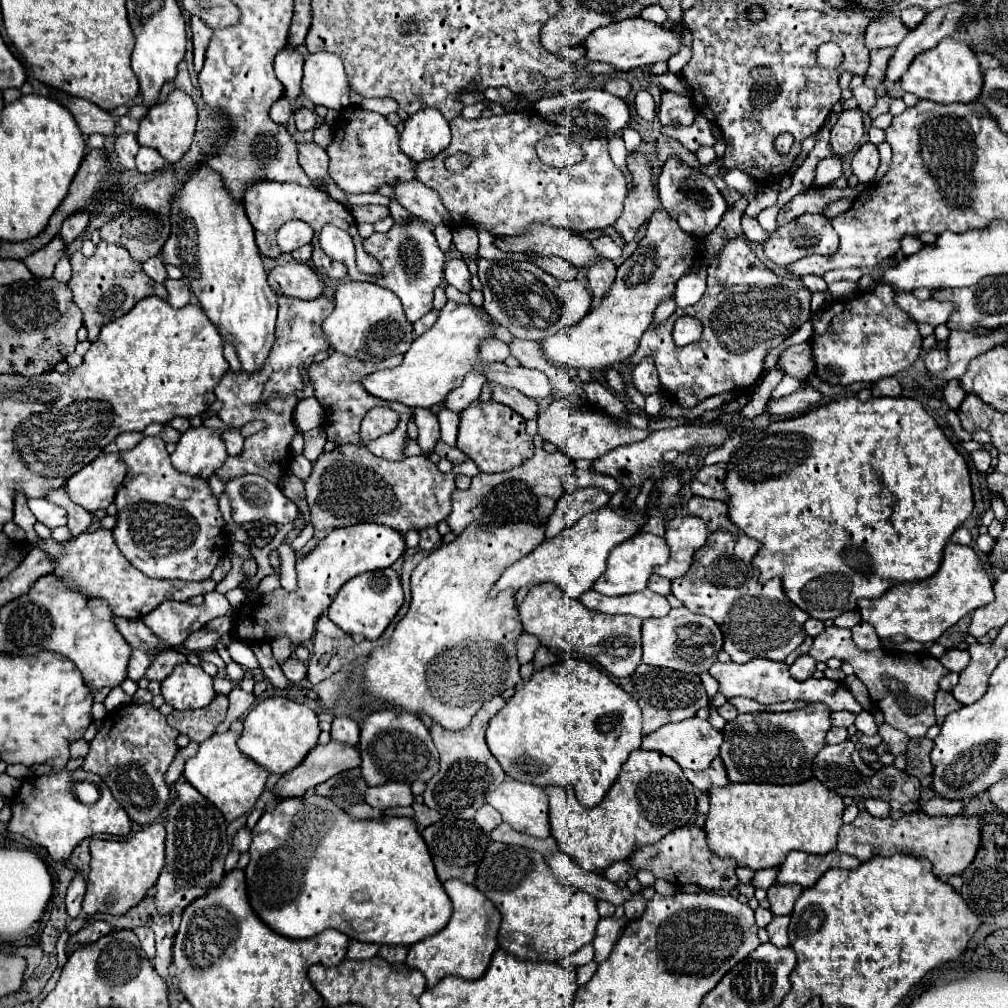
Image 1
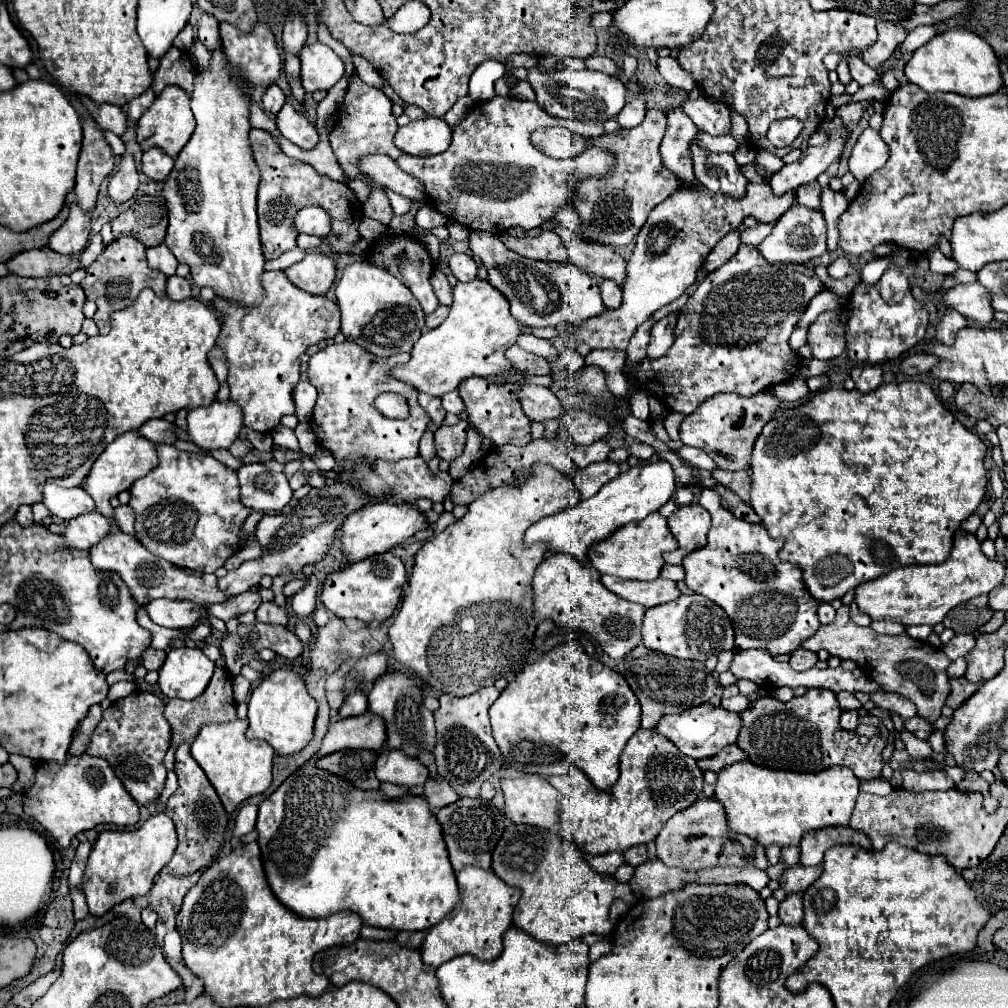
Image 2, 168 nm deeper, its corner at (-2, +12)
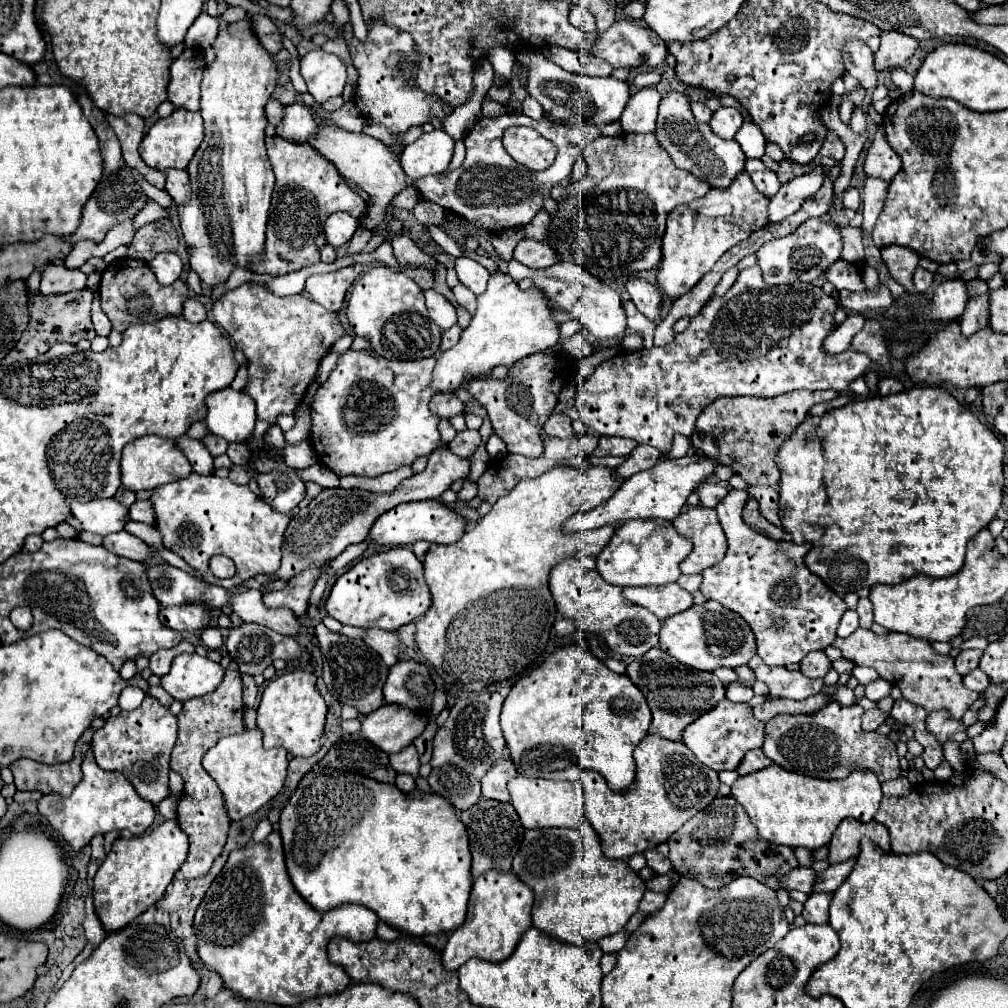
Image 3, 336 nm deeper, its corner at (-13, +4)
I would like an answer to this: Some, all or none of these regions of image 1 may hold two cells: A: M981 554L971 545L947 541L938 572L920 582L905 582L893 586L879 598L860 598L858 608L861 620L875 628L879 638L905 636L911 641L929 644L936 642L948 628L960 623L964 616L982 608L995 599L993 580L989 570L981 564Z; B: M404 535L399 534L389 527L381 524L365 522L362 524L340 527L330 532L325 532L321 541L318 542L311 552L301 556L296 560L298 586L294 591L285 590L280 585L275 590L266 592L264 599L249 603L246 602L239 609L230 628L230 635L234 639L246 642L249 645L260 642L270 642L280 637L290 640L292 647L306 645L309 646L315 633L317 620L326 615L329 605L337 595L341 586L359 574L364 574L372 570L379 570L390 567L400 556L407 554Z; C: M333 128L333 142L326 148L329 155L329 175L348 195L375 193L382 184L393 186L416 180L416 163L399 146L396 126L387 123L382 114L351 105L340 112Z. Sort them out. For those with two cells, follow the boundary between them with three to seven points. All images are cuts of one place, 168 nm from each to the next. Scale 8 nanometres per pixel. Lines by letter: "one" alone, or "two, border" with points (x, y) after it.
A: one
B: one
C: one

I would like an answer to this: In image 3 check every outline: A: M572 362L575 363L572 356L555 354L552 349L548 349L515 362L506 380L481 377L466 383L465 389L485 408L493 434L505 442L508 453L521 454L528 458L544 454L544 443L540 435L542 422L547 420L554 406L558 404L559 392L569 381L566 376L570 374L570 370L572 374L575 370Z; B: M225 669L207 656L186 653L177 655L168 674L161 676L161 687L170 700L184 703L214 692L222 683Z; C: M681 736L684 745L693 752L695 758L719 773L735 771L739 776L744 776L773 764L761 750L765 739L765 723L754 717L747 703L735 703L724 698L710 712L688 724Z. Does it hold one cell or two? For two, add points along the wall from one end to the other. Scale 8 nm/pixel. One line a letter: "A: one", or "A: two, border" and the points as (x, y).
A: one
B: one
C: two, border (760, 749), (751, 749), (740, 760), (735, 770)

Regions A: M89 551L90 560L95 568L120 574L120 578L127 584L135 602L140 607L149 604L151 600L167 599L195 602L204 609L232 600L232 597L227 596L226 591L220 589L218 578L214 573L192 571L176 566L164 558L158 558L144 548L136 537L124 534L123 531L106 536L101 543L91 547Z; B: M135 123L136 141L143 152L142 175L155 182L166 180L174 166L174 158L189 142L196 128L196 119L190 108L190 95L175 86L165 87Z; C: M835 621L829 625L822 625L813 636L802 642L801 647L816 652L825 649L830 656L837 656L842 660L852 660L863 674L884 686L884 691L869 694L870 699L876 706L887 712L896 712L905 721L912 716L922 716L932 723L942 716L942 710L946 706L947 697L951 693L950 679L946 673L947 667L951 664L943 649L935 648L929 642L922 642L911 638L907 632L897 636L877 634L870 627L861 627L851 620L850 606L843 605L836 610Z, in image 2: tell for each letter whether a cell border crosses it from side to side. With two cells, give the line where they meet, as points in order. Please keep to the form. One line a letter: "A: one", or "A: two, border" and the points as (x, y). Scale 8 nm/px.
A: one
B: two, border (143, 153), (148, 148), (156, 146), (160, 147), (173, 159)
C: two, border (884, 691), (895, 691), (906, 697), (916, 708), (917, 714)

